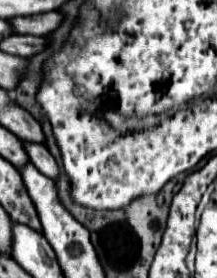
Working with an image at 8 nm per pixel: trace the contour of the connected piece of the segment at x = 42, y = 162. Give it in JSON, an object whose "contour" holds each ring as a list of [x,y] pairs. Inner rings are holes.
{"contour":[[[24,144],[24,148],[28,150],[28,156],[30,156],[30,162],[48,178],[56,180],[60,176],[60,168],[54,160],[54,156],[46,150],[46,146],[42,144]]]}

